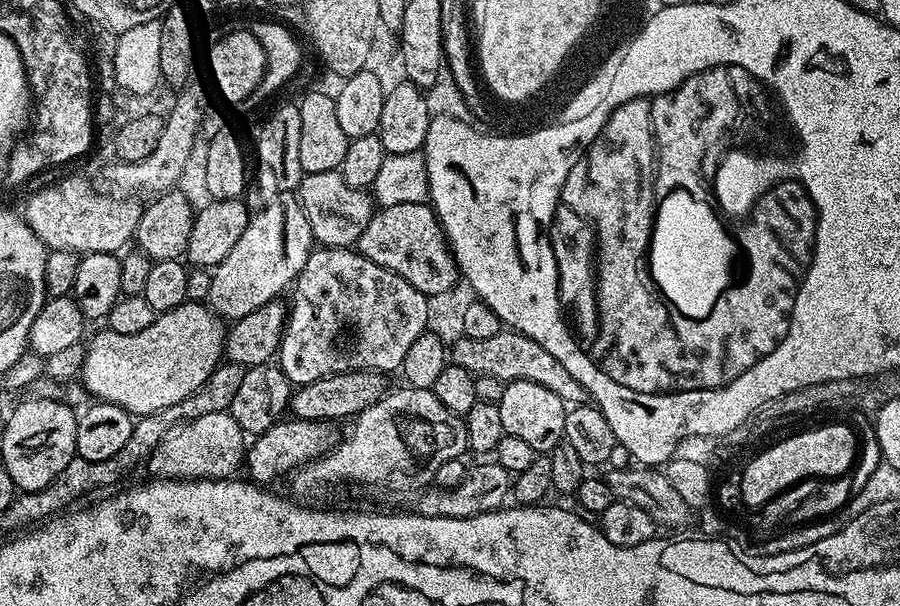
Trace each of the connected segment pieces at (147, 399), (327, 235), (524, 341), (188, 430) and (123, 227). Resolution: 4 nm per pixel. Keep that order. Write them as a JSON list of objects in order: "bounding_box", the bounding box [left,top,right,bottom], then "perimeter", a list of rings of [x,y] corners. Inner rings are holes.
[{"bounding_box":[78,302,226,418],"perimeter":[[[185,302],[168,312],[159,313],[153,324],[140,333],[120,334],[111,330],[98,333],[92,341],[87,341],[84,364],[78,375],[85,393],[97,401],[122,406],[136,418],[182,402],[208,381],[225,355],[226,328],[220,325],[219,319],[221,317],[207,303]]]},{"bounding_box":[298,172,374,248],"perimeter":[[[309,172],[302,178],[298,199],[310,222],[312,239],[325,248],[352,248],[359,241],[374,211],[374,200],[365,189],[350,186],[336,172]]]},{"bounding_box":[450,330,589,406],"perimeter":[[[501,330],[490,338],[470,338],[463,335],[460,340],[450,345],[451,363],[462,366],[473,376],[490,374],[505,382],[510,380],[525,380],[526,382],[538,382],[538,386],[546,386],[546,390],[554,390],[558,398],[564,400],[565,405],[575,406],[583,404],[589,399],[588,391],[534,338],[523,336],[515,330]]]},{"bounding_box":[146,411,246,480],"perimeter":[[[229,411],[202,414],[202,418],[194,418],[188,424],[174,429],[162,443],[152,451],[146,460],[146,467],[152,471],[153,477],[162,480],[223,480],[231,477],[236,467],[243,465],[246,460],[246,433],[242,426],[235,421]]]},{"bounding_box":[24,176,143,254],"perimeter":[[[68,176],[66,178],[62,178],[42,189],[40,189],[38,192],[34,193],[27,206],[26,210],[24,209],[24,217],[27,223],[31,226],[31,229],[34,230],[36,234],[38,234],[39,238],[43,243],[45,244],[45,247],[48,247],[51,251],[53,250],[66,250],[70,252],[75,252],[77,254],[87,254],[87,253],[119,253],[120,249],[122,249],[126,243],[130,244],[133,241],[133,238],[135,237],[136,230],[137,230],[137,224],[140,221],[141,214],[143,212],[143,207],[141,204],[128,200],[132,199],[126,196],[122,196],[122,199],[118,199],[114,196],[110,196],[108,194],[104,194],[102,192],[96,192],[95,188],[84,178],[80,176]]]}]

